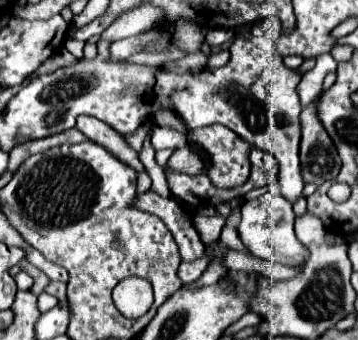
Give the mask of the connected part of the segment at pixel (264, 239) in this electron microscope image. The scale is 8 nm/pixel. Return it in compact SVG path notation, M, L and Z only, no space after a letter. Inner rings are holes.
M268 191L254 201L242 203L242 221L238 225L238 235L254 257L260 257L260 259L270 261L270 263L302 265L308 257L306 245L302 245L294 235L292 203L274 191Z

